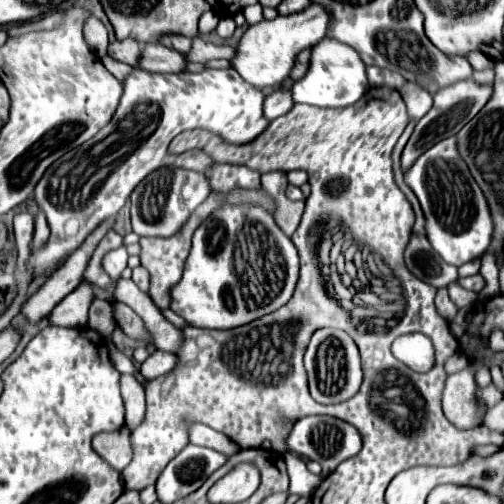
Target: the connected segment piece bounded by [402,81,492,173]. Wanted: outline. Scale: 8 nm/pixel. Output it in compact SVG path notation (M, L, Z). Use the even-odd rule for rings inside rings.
M460 81L456 85L440 89L434 95L432 109L416 123L414 133L412 133L412 137L408 139L408 143L406 143L404 151L402 151L402 171L406 173L410 169L410 165L414 165L416 157L422 155L426 149L430 149L432 145L436 145L438 141L442 141L446 137L456 135L458 129L462 129L486 105L486 101L490 99L490 95L492 95L492 87L478 85L474 81Z

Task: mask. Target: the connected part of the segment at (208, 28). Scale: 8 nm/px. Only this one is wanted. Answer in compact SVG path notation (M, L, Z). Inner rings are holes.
M208 11L200 17L200 35L206 35L206 33L212 33L218 25L220 17L214 13L214 11Z

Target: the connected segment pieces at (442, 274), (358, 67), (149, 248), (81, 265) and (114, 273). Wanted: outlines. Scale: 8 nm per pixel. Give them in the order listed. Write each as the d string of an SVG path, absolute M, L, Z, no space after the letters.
M418 215L414 229L412 229L412 239L406 247L404 259L406 259L406 267L422 281L426 281L428 285L440 289L446 287L448 283L458 279L458 267L454 265L446 265L438 253L434 253L428 237L426 237L426 227L424 227L424 217Z
M332 37L322 39L312 47L308 73L292 85L292 97L296 103L308 103L318 107L346 107L356 103L368 89L366 65L350 45L334 41Z
M212 193L192 215L190 215L190 221L186 221L186 225L174 235L174 237L142 237L140 239L140 261L142 261L142 267L148 269L150 275L150 288L149 295L151 299L154 299L154 303L160 309L168 309L170 307L170 294L171 287L176 285L182 277L182 269L184 269L184 261L188 257L188 251L190 251L190 239L192 239L192 233L194 229L218 207L218 195Z
M104 221L84 243L82 247L78 247L66 261L64 267L60 267L46 283L44 287L40 287L40 291L36 295L32 295L24 307L22 307L22 313L28 317L28 321L36 323L40 321L44 315L48 315L54 305L58 305L68 293L72 293L80 281L82 281L82 275L86 271L86 265L88 265L88 259L94 251L94 247L100 243L100 239L112 229L112 223L114 221Z
M118 247L114 251L108 251L102 259L102 269L110 275L110 279L120 279L122 271L126 269L126 261L128 261L128 253L126 253L126 247Z

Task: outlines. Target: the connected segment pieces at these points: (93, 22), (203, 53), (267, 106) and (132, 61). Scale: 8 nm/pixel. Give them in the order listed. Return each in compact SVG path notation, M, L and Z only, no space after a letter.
M88 17L84 23L84 37L86 37L90 49L94 49L94 53L98 57L106 55L108 33L106 33L106 27L102 25L102 21L98 21L96 17Z
M194 37L194 47L186 55L190 63L208 63L210 59L228 59L228 47L226 45L214 45L206 43L200 37Z
M278 89L278 91L274 91L272 95L268 95L264 99L264 117L268 121L272 121L272 119L276 119L280 115L286 115L292 107L294 107L294 101L290 97L290 91Z
M134 39L114 41L108 45L108 53L116 61L122 61L122 63L128 63L134 67L138 63L138 57L140 57L140 45Z

